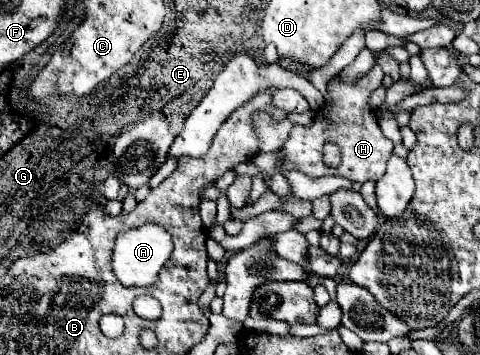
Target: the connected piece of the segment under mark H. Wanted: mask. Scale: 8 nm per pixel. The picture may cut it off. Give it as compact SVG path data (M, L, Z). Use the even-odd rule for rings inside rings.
M376 64L370 74L366 74L360 82L336 82L332 80L328 84L328 92L330 92L330 98L332 98L332 104L330 106L324 106L314 122L310 126L294 126L292 128L292 134L288 138L288 142L284 144L282 150L278 152L272 152L272 154L258 154L252 162L256 164L256 168L266 176L274 176L278 172L282 174L288 174L288 172L302 172L310 178L320 178L320 176L344 176L352 182L368 182L368 180L378 180L384 170L386 170L386 162L392 154L392 148L394 144L382 136L380 132L380 126L378 126L378 120L376 120L376 112L368 106L368 98L370 94L382 86L382 78L384 78L384 72L382 68ZM324 144L336 144L340 148L340 154L342 154L342 162L340 166L336 168L330 168L330 166L324 166L326 170L322 172L322 166L320 166L320 154L324 150Z

